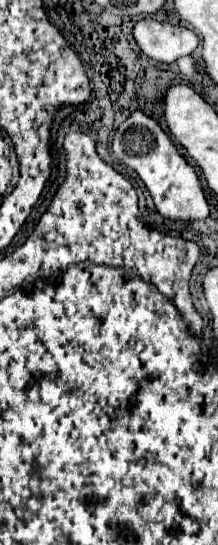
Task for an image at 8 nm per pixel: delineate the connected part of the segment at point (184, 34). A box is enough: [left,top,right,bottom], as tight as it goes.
[134,18,198,64]

